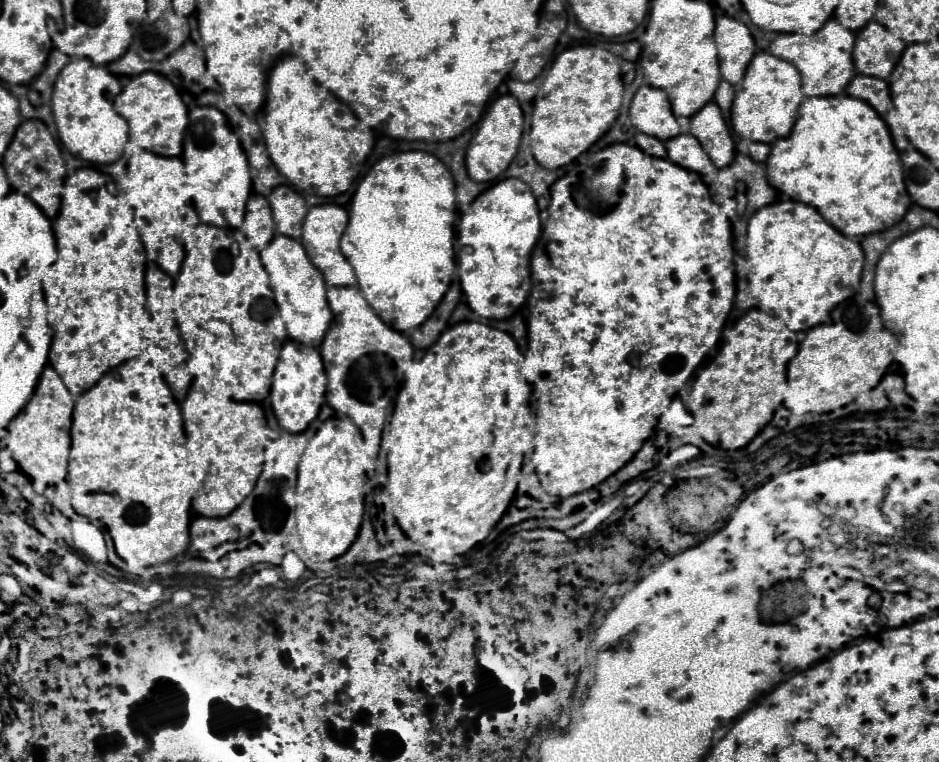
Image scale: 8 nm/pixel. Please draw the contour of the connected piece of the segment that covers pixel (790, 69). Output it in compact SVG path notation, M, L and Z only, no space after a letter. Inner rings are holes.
M764 50L756 52L740 84L740 90L736 92L734 106L732 106L732 126L736 130L736 135L766 144L772 144L776 138L788 136L788 132L792 130L794 114L802 100L804 100L804 92L796 68L786 60L772 56L770 52Z

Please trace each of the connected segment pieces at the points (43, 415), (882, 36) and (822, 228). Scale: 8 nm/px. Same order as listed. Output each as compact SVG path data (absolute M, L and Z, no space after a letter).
M46 366L32 398L6 428L4 446L12 450L14 460L18 462L24 474L28 474L34 480L44 480L44 482L58 482L60 478L66 476L68 454L70 454L72 410L74 410L74 396L68 392L58 372Z
M870 20L860 32L856 32L856 44L852 52L854 66L862 74L884 80L892 74L892 66L896 66L904 48L904 40L892 36L882 24Z
M778 202L752 214L746 230L746 258L748 282L756 300L790 330L808 330L824 322L838 302L858 290L864 268L860 244L832 228L820 212L804 212L804 222L798 222Z

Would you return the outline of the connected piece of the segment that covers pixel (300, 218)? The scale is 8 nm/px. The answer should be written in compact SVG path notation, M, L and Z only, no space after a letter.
M282 184L270 192L268 202L272 206L277 234L300 238L302 222L304 222L304 216L308 214L308 206L304 198L290 186Z

